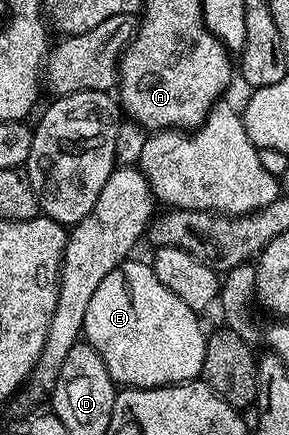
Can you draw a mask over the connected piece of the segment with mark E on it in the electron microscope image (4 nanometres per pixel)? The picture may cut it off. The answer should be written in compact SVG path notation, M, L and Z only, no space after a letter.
M135 259L124 261L114 271L110 271L106 275L106 279L102 279L102 283L98 283L98 291L94 291L93 297L90 299L90 307L86 307L86 319L82 330L83 340L94 347L94 351L98 353L102 359L102 363L106 365L106 371L110 374L113 381L120 387L131 387L133 389L157 389L163 385L181 385L183 381L197 380L204 372L204 343L206 340L206 329L200 326L201 318L190 307L186 307L186 303L182 303L182 299L178 299L178 295L174 295L174 291L170 291L160 280L158 275L154 275L151 264Z

